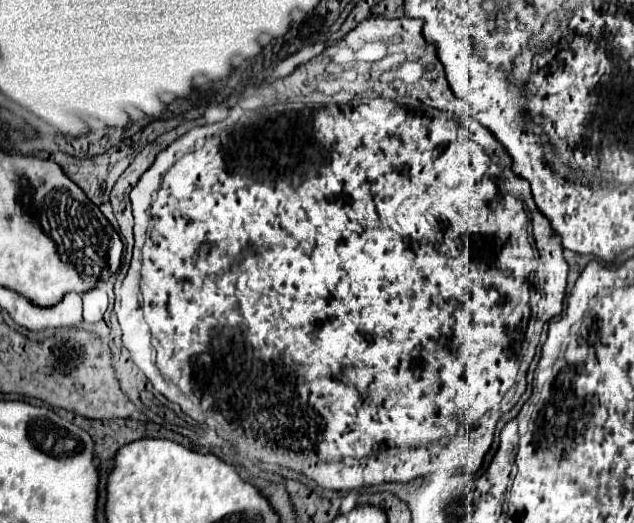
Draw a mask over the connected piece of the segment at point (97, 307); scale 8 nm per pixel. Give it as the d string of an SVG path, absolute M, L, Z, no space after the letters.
M102 286L86 292L84 300L84 320L88 324L98 324L104 320L104 312L108 310L108 294Z

